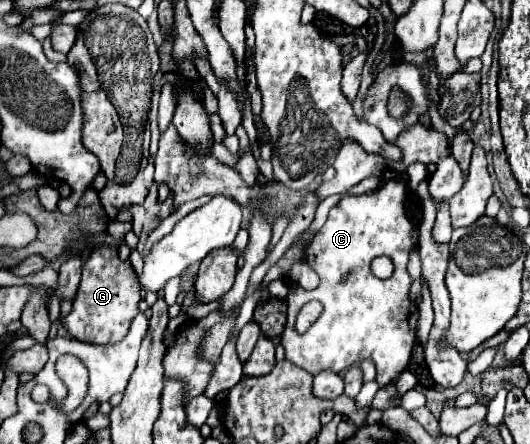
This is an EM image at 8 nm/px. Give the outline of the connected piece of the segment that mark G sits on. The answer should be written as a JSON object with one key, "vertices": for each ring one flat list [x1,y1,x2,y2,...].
{"vertices":[[96,247,82,267,82,281,72,303,72,311,64,317,68,333,86,343,108,345,120,343,128,335,128,327,138,313,140,285,130,261,120,261,118,251,110,247]]}

